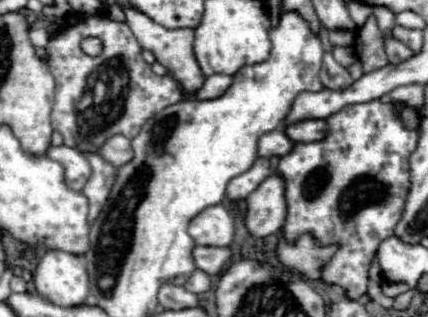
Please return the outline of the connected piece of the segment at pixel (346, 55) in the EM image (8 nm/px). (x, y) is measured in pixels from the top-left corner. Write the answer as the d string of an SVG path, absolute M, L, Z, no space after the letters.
M334 47L334 49L332 49L332 55L334 55L334 59L336 59L342 67L350 67L350 65L356 61L354 47Z

